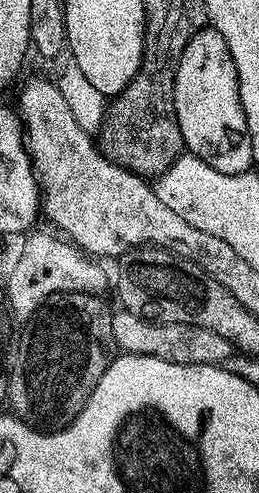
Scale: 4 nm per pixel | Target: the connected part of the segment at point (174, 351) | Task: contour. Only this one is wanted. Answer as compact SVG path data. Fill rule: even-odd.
M118 310L113 313L111 320L111 332L113 343L120 350L129 354L142 356L154 356L158 360L170 360L170 364L206 364L207 366L218 366L223 364L234 353L234 347L218 332L210 332L210 328L198 328L198 324L184 323L160 323L149 322L125 310Z

